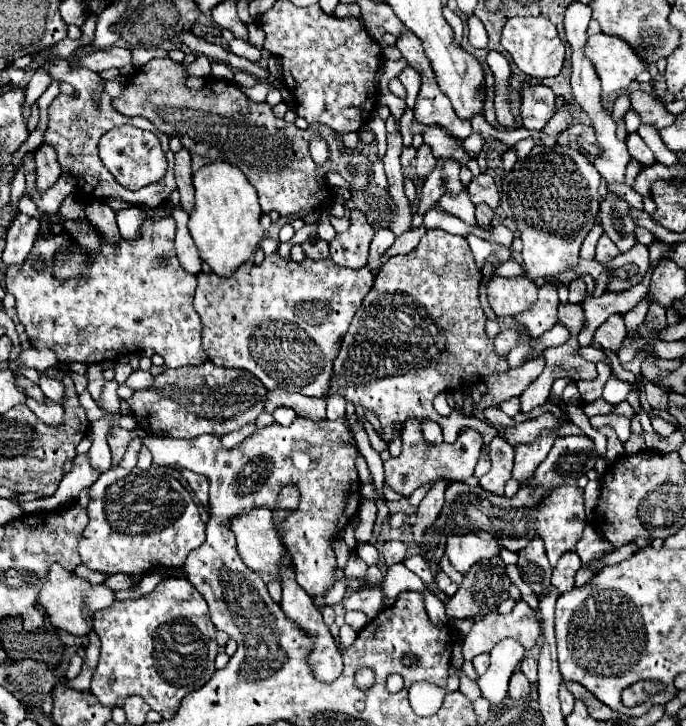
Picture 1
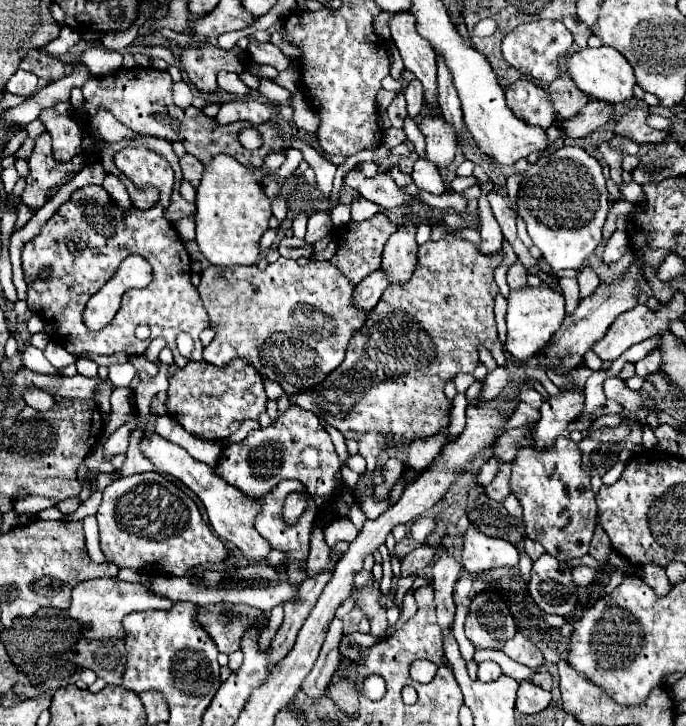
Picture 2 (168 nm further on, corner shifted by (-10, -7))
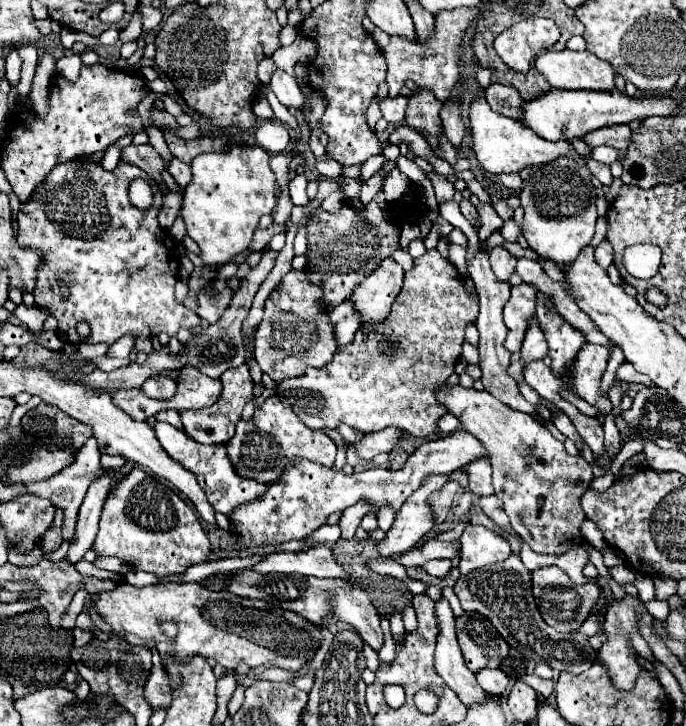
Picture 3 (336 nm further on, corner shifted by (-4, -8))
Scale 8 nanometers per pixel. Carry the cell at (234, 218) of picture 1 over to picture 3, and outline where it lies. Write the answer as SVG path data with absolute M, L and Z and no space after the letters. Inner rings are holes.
M233 145L221 153L203 153L191 161L193 179L183 189L183 205L179 215L185 221L187 235L199 245L201 259L207 265L229 263L235 255L243 253L253 237L261 215L269 215L275 207L275 175L269 167L269 153L259 145Z

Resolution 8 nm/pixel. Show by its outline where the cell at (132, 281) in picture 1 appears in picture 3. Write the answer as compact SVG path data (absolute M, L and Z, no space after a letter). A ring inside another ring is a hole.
M77 157L73 161L65 161L61 165L55 165L51 169L49 177L45 177L41 181L41 185L37 185L37 189L31 193L29 201L21 205L21 209L17 213L17 223L19 223L19 235L17 235L17 239L21 241L21 245L33 245L37 249L43 249L43 253L45 253L45 269L41 269L41 289L37 289L37 293L35 293L35 303L47 307L51 311L51 315L59 321L57 333L59 333L59 337L63 341L69 341L73 345L81 343L77 331L75 331L75 327L77 327L79 321L87 321L91 325L91 337L87 339L89 343L107 343L107 345L113 345L119 337L123 337L127 333L137 333L141 337L153 337L153 335L159 335L159 333L165 331L167 335L173 337L173 335L177 335L179 329L193 329L193 327L197 327L201 323L201 319L197 319L195 311L189 311L187 307L183 307L183 303L177 303L175 295L173 295L175 293L175 283L179 281L179 259L181 259L181 255L179 255L179 251L175 247L175 241L171 239L169 231L163 231L159 227L159 223L157 223L157 211L161 209L161 199L163 199L163 195L159 191L159 185L151 177L147 177L147 173L143 169L139 169L137 165L127 163L127 161L119 161L119 165L113 171L105 171L97 161L93 161L89 157ZM133 179L145 179L151 185L151 189L153 189L153 205L151 205L151 209L141 211L135 205L131 205L127 191L129 191L129 183ZM57 277L61 277L63 283L67 283L71 287L71 297L67 301L63 301L59 297L59 281L57 281Z

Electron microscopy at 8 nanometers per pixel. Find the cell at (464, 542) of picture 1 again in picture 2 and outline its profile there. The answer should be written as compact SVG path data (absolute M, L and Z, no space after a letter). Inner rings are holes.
M469 526L463 538L463 568L471 574L495 568L495 566L513 566L519 564L519 550L499 538L489 538L479 532L475 526Z

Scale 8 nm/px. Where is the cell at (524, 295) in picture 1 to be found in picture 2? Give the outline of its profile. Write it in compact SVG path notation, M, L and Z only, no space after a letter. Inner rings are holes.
M515 262L509 272L507 272L507 284L511 290L519 290L519 288L525 288L527 286L527 270L523 264Z

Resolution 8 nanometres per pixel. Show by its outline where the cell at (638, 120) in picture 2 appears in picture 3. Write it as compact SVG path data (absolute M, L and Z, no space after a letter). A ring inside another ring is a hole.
M613 125L613 127L603 127L603 129L597 129L593 133L587 133L583 137L583 141L593 149L593 147L599 147L599 145L609 145L609 147L615 147L621 153L625 153L627 145L629 145L629 139L631 139L631 129L627 125Z

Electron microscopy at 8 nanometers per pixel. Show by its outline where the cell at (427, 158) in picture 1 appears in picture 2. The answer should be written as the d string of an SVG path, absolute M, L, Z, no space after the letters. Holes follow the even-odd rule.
M425 116L421 120L421 132L427 138L425 158L437 168L449 166L457 152L455 130L443 120L443 116Z

